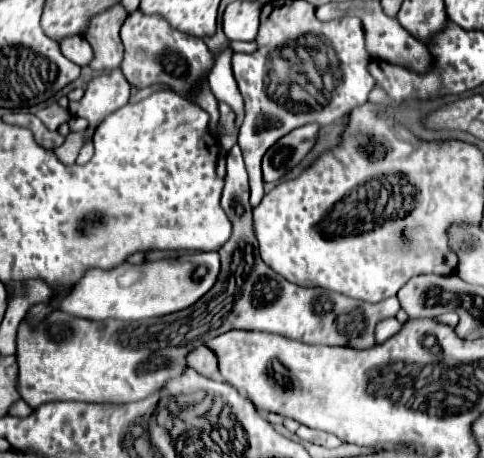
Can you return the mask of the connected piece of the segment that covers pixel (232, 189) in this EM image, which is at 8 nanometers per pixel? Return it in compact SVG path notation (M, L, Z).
M233 145L227 155L227 175L225 175L225 187L221 195L221 207L229 215L233 223L233 237L219 249L221 255L221 271L217 277L217 283L209 293L205 293L197 303L193 303L187 309L181 309L177 313L145 319L145 321L105 321L105 323L93 323L87 319L71 317L63 311L53 311L43 323L39 323L37 329L27 327L27 323L21 323L19 335L17 335L17 363L19 363L19 383L17 389L23 397L23 401L37 409L51 401L87 401L87 403L131 403L141 401L149 397L151 393L163 389L167 381L173 377L181 377L187 369L187 355L201 347L205 343L203 337L207 335L221 335L231 329L243 329L243 331L265 331L265 333L277 333L295 341L303 341L307 345L333 345L333 347L351 347L351 349L371 349L377 345L375 341L375 325L387 317L393 317L401 309L411 319L419 317L435 317L429 315L429 301L433 299L433 277L439 275L419 275L413 277L397 297L389 297L381 303L365 303L355 301L345 295L337 295L325 289L305 289L289 283L285 277L275 273L265 261L259 257L257 239L251 231L251 205L249 205L249 193L247 193L247 171L243 165L241 149L239 145Z

